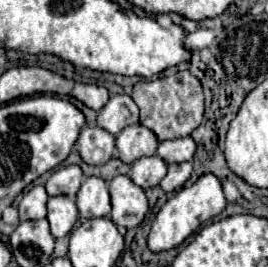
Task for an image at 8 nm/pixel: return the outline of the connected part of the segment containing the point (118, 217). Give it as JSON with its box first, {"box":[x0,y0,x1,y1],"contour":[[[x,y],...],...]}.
{"box":[109,175,149,229],"contour":[[[117,175],[109,183],[109,193],[111,193],[111,205],[113,205],[113,211],[111,211],[113,223],[125,229],[137,227],[149,209],[145,191],[137,187],[127,175]]]}

